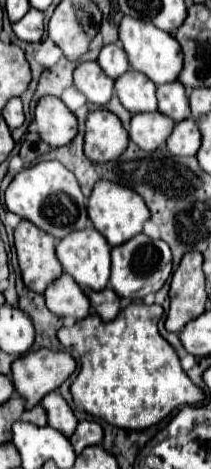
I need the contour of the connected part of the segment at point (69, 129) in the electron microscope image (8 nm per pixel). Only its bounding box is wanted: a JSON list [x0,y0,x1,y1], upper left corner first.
[35,97,77,147]

